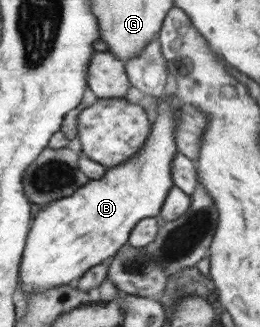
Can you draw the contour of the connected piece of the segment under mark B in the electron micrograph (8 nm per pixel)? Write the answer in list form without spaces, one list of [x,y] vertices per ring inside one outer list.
[[[165,96],[158,99],[155,111],[158,115],[151,124],[150,136],[140,150],[116,167],[105,167],[100,178],[87,179],[70,195],[49,202],[36,213],[18,270],[25,297],[30,291],[74,284],[88,269],[114,257],[139,221],[159,214],[174,184],[171,165],[177,152],[174,132],[178,109]]]

